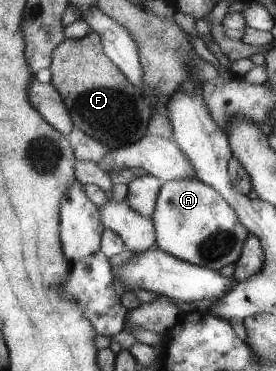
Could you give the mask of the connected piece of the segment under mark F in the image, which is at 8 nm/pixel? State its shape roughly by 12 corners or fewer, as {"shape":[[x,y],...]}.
{"shape":[[91,29],[53,51],[74,126],[112,151],[150,135],[152,101]]}

